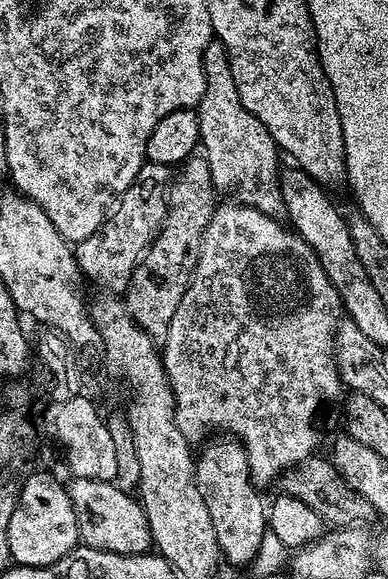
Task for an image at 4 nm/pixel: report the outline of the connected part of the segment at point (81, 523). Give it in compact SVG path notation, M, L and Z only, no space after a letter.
M73 478L70 481L67 484L69 497L75 506L77 534L84 547L102 548L104 552L124 556L139 556L150 551L153 535L140 499L124 493L108 480Z

